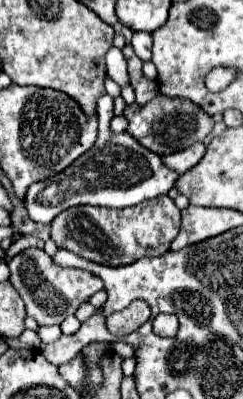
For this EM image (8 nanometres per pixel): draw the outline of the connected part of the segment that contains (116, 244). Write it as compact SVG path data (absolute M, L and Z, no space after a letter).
M160 196L124 210L96 206L68 208L52 220L50 236L58 246L90 262L106 266L124 266L140 258L162 256L164 252L170 250L170 244L178 236L178 230L180 230L178 206L168 196Z

